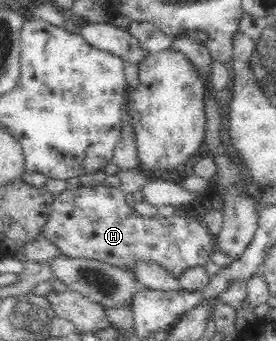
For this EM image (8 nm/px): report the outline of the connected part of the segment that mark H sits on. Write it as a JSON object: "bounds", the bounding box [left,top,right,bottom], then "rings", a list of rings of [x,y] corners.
{"bounds":[41,183,216,277],"rings":[[[104,183],[92,186],[80,184],[75,189],[66,189],[53,195],[51,209],[46,222],[43,224],[41,235],[56,246],[60,255],[70,258],[99,260],[104,264],[109,264],[134,275],[136,275],[135,268],[138,262],[152,262],[177,277],[189,268],[205,266],[212,262],[212,254],[216,250],[214,236],[198,220],[175,214],[169,217],[160,214],[142,216],[126,202],[126,194],[120,186]]]}

